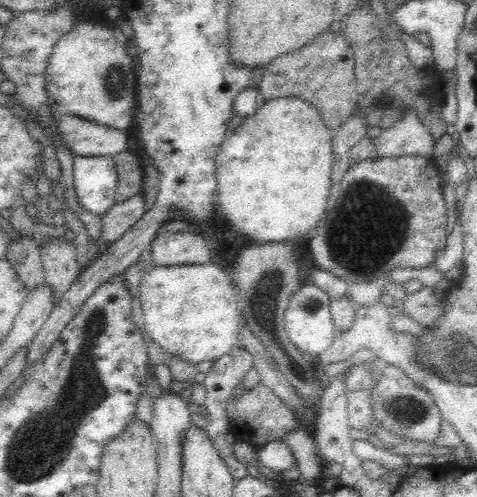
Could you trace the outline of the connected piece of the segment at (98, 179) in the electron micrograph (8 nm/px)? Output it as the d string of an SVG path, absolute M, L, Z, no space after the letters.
M111 157L73 158L74 190L84 210L103 215L115 202L118 164Z

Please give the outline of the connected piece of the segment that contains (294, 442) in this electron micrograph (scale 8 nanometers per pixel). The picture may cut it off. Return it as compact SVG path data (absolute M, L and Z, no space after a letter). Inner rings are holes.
M304 428L288 432L287 438L282 441L291 449L294 458L296 458L301 478L310 480L325 474L313 438L306 434Z

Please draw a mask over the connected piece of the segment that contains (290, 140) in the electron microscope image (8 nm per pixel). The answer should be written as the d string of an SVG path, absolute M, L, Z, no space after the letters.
M297 97L266 101L254 116L243 118L216 153L215 214L226 220L234 234L260 243L306 239L304 234L318 224L328 200L334 158L333 130L325 125L316 108Z

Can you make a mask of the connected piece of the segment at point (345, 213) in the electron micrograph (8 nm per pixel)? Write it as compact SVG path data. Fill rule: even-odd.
M401 156L401 157L374 157L364 159L352 163L348 170L344 173L342 182L339 186L338 202L334 208L328 212L328 216L324 216L326 220L318 224L318 236L307 238L309 241L308 248L317 267L331 272L334 276L344 279L348 283L354 281L369 281L381 278L381 274L390 274L395 268L426 268L432 267L437 257L442 254L443 248L446 246L446 219L448 218L448 210L446 209L446 201L442 195L443 174L439 170L436 161L432 157L424 156Z

